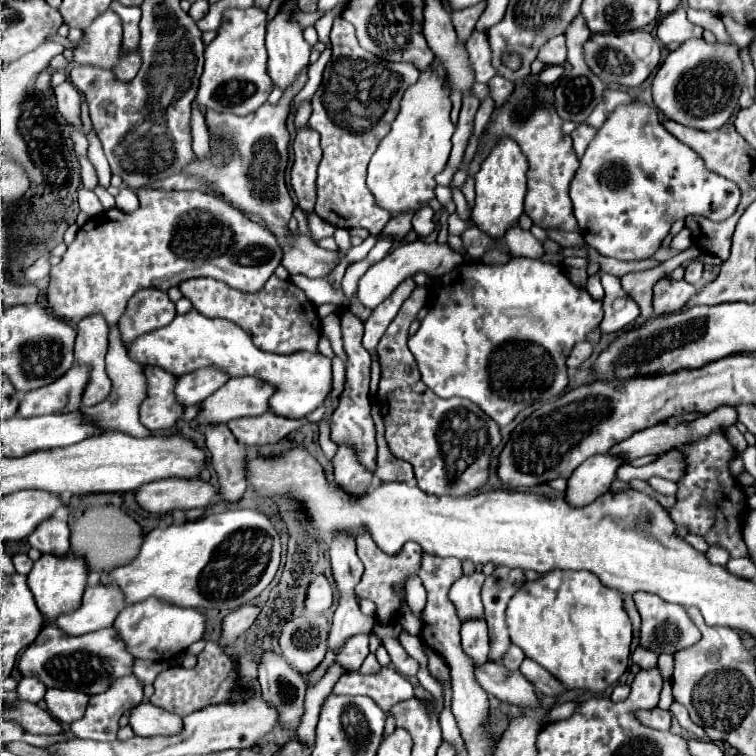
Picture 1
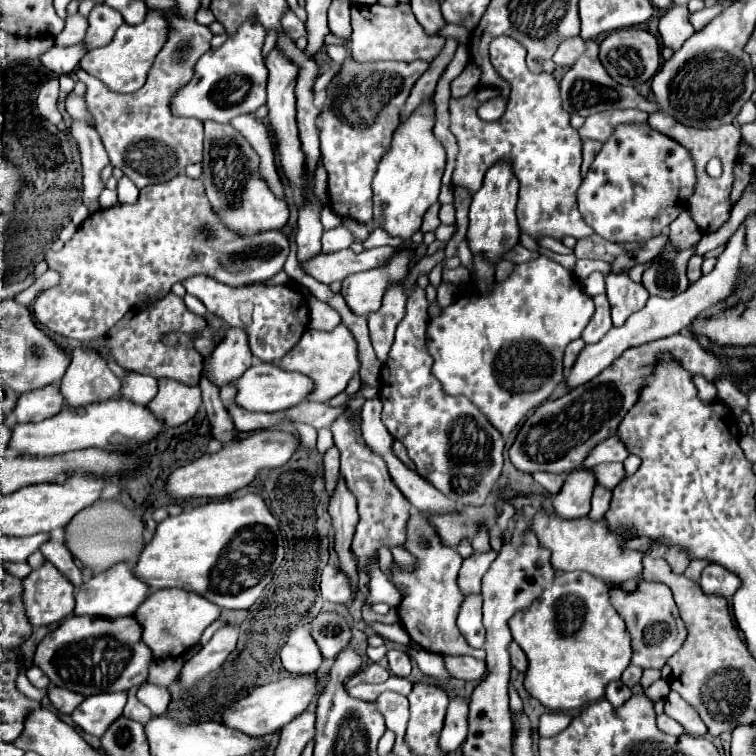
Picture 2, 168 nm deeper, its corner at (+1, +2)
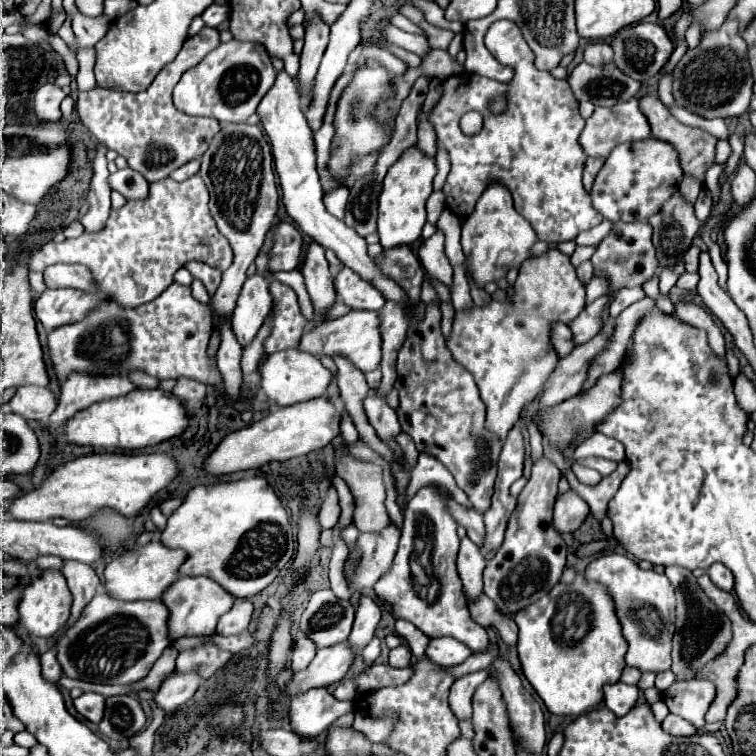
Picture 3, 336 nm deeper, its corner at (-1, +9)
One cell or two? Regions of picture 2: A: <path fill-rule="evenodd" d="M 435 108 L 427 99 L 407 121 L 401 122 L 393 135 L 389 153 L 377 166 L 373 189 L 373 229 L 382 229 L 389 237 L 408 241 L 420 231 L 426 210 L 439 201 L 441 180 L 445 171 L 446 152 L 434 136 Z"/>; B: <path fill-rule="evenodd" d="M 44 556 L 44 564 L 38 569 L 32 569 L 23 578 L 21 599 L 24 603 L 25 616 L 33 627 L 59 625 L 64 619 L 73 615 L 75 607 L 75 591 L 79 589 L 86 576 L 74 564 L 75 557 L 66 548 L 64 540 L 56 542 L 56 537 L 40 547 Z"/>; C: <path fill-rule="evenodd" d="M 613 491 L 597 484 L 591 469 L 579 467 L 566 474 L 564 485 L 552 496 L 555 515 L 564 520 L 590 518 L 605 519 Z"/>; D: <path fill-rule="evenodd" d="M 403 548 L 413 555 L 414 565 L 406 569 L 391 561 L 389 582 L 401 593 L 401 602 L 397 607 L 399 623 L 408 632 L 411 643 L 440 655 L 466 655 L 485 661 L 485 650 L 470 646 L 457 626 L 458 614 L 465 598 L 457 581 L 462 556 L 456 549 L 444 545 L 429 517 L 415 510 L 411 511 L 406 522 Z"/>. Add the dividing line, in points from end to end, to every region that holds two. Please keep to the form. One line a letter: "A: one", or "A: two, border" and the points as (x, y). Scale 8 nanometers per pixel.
A: one
B: two, border (45, 561), (49, 561), (76, 589)
C: two, border (596, 483), (591, 490), (590, 508), (587, 516)
D: one

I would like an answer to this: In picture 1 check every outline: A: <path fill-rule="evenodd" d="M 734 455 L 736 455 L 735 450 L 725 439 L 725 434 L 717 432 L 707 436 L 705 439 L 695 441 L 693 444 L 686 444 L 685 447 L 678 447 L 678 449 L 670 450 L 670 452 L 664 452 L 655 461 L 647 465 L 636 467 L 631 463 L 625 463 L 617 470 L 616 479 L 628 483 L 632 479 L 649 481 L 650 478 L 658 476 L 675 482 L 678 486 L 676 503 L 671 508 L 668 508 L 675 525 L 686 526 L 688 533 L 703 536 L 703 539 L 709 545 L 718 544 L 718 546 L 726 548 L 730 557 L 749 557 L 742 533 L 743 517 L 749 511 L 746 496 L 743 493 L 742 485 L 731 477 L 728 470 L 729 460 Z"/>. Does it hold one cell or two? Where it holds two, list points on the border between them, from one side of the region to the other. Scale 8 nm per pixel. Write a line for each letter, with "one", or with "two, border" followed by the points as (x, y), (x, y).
A: two, border (677, 449), (684, 454), (685, 460), (684, 475), (677, 484)

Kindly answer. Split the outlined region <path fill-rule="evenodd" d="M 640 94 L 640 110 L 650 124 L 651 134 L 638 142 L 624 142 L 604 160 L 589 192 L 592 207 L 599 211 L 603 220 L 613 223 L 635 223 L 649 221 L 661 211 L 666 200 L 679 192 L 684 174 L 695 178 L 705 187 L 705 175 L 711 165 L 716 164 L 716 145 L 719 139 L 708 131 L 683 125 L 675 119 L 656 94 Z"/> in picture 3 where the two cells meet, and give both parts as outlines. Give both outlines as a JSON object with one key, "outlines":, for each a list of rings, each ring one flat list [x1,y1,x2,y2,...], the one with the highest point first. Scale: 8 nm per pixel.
{"outlines":[[[640,94,639,105,640,110,644,113,646,119,651,128,651,135,656,139,666,141,678,150,680,164,685,175,689,175,691,178,695,178,701,186,705,187,705,175,711,165,716,164,716,145,719,143,719,139,715,135,711,135,708,131,693,127,689,125,683,125,678,119,675,119,665,104,660,101,660,98,656,94,646,95]],[[650,134,638,142,624,142,604,160,589,192,592,207,599,211,603,220,613,223,635,223,649,221,661,211,666,200,679,192,684,171,680,164,678,150,671,144,656,139]]]}

